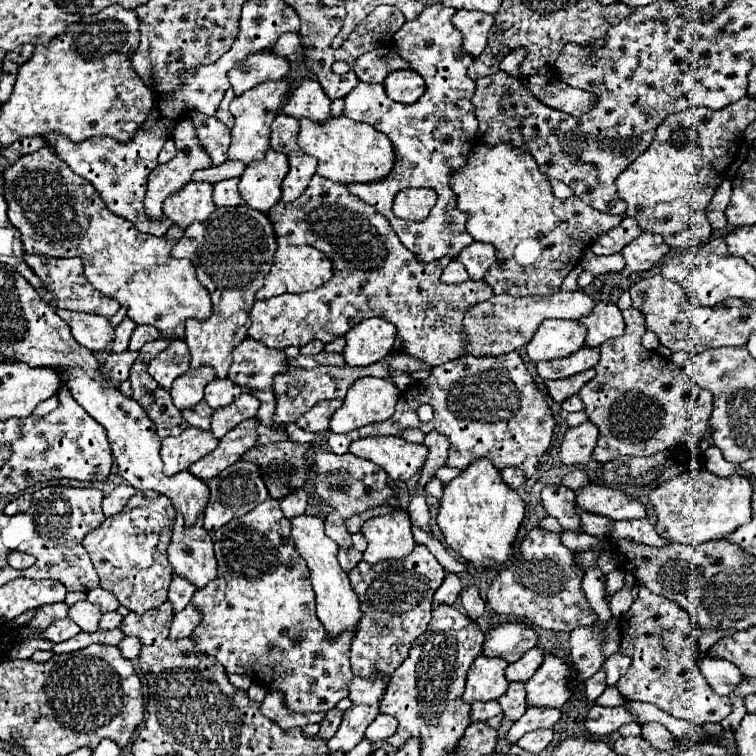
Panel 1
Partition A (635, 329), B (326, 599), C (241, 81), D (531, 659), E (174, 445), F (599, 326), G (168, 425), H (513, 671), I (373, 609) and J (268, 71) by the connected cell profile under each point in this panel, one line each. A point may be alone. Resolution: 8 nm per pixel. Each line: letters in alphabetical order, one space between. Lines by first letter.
A
B
C J
D H
E
F
G
I

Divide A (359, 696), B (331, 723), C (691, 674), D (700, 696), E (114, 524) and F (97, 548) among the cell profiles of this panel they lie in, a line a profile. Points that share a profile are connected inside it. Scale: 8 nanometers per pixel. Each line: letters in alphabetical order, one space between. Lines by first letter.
A
B
C D
E F

